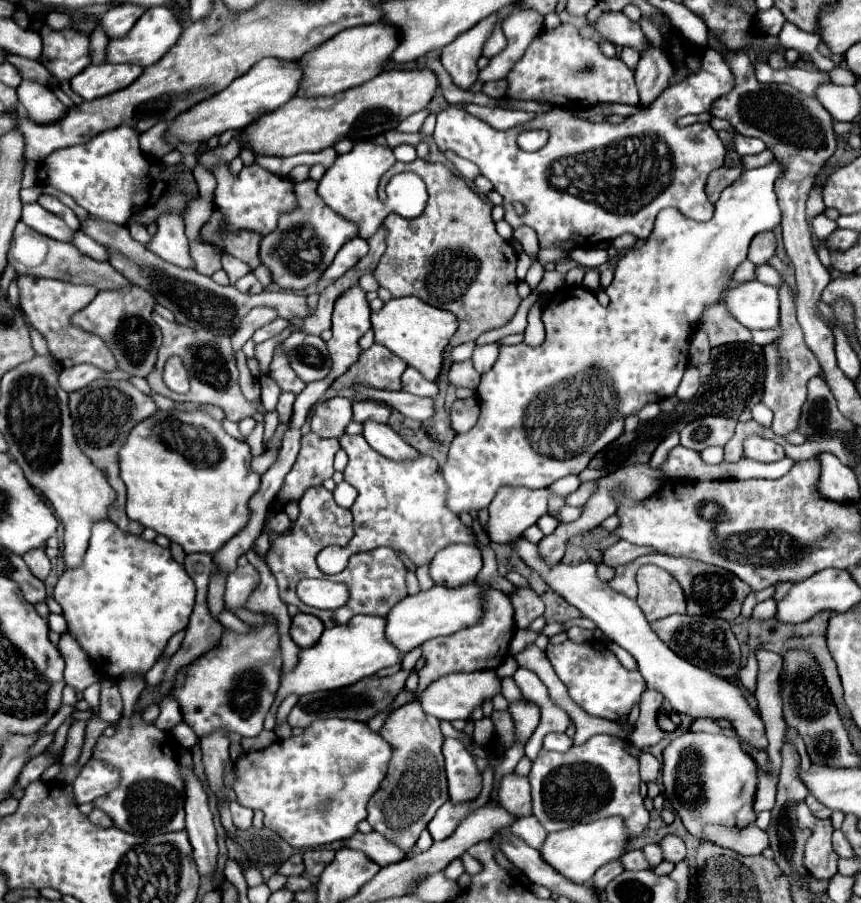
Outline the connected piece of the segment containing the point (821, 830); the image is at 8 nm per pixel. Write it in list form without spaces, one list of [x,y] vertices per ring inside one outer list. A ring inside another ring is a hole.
[[[806,803],[796,805],[796,817],[800,829],[812,829],[810,839],[804,845],[804,865],[816,879],[832,879],[838,867],[838,855],[832,849],[832,821],[818,819],[806,807]]]

